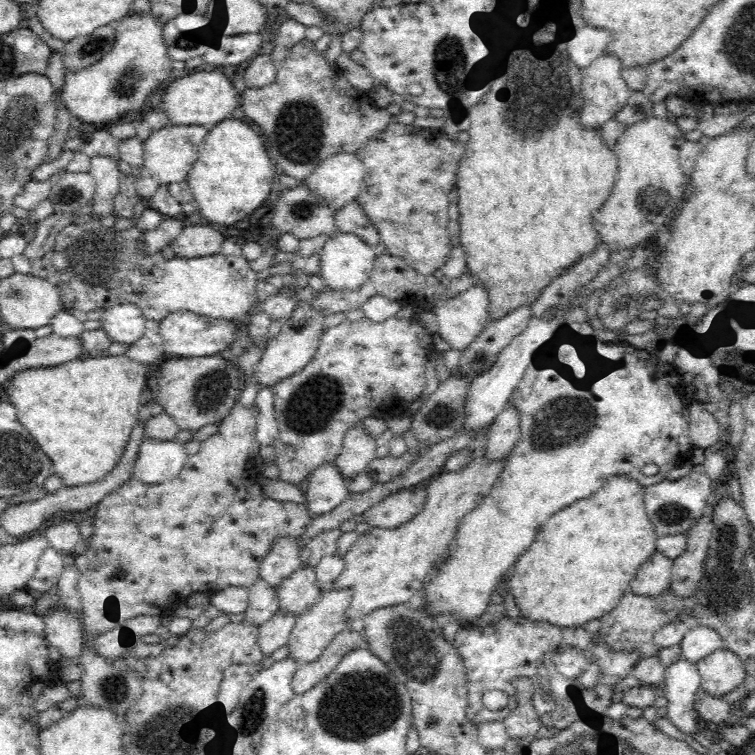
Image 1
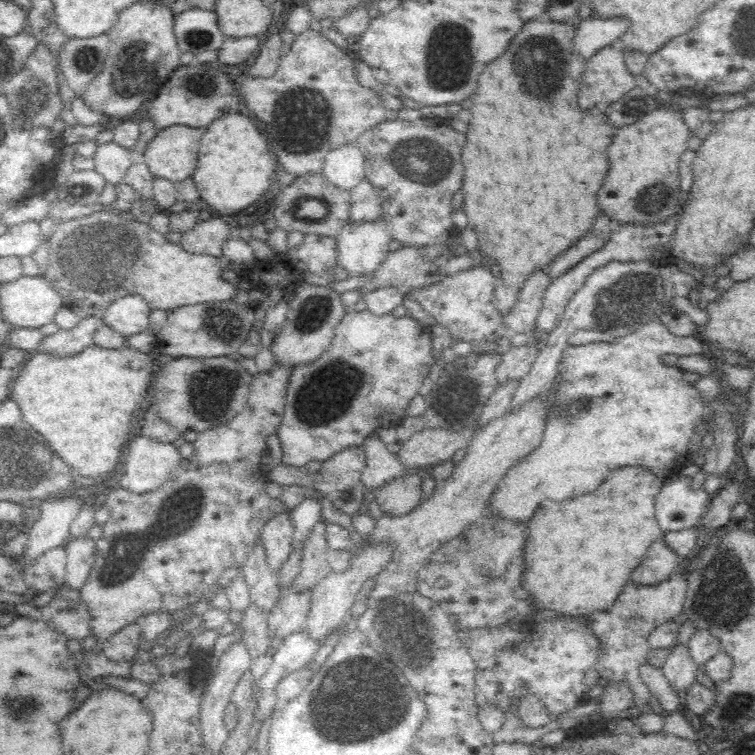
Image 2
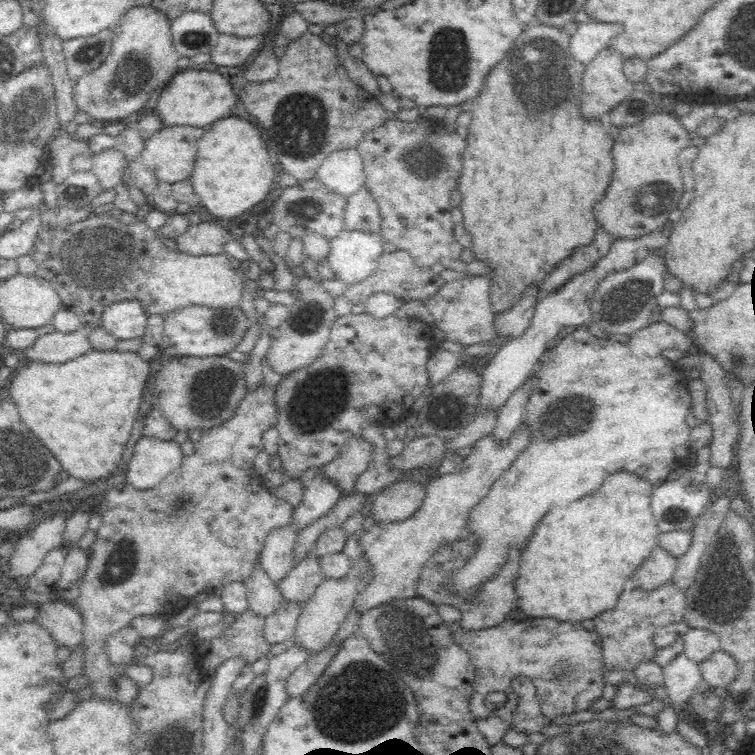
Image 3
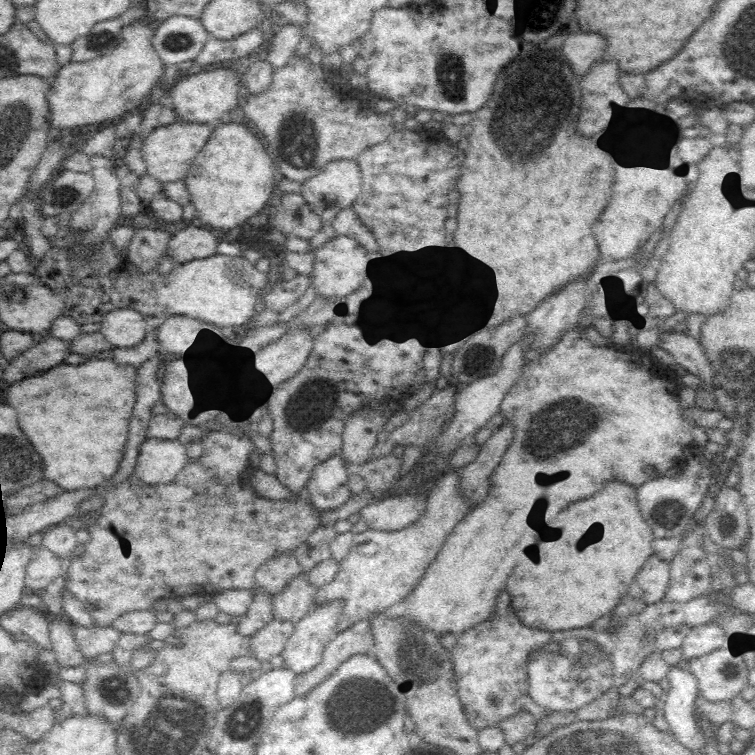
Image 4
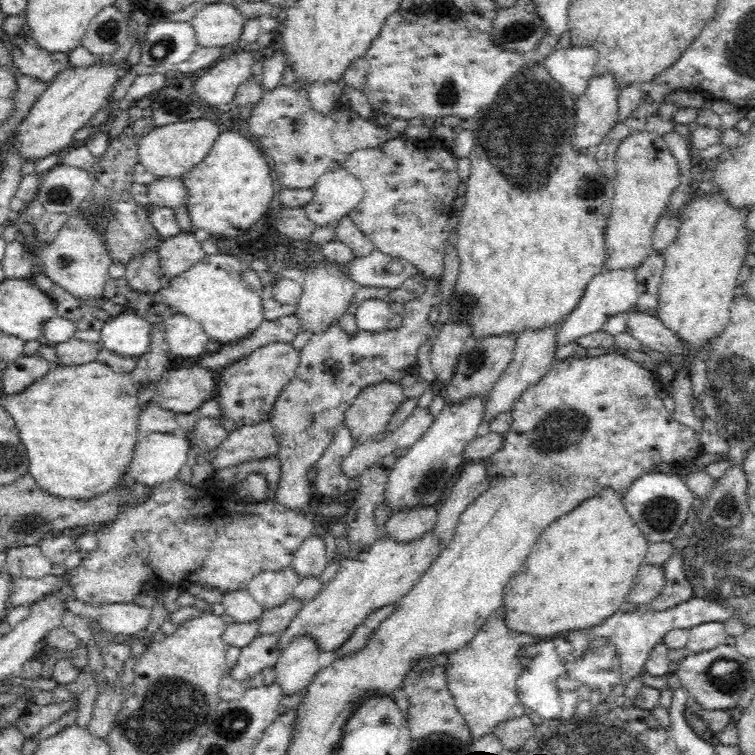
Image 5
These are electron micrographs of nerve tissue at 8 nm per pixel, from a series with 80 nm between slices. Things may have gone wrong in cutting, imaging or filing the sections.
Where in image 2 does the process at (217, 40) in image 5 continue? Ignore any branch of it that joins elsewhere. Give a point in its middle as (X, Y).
(241, 14)

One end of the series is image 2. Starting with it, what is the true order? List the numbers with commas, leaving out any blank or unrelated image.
2, 3, 1, 4, 5

